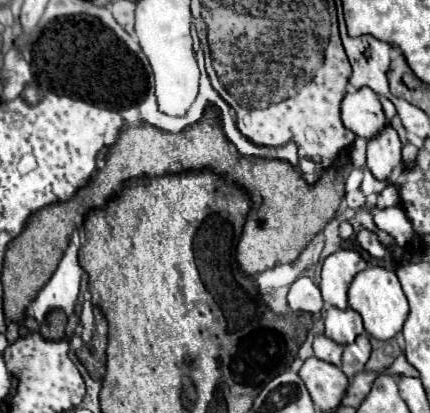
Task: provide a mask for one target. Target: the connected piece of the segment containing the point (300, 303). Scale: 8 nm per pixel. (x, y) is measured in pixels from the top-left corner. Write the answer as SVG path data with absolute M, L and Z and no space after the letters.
M301 276L293 282L291 290L289 290L289 306L293 310L303 310L309 312L313 318L321 316L323 310L323 300L321 300L321 292L319 288L313 284L311 278Z

